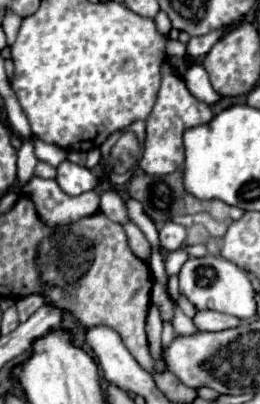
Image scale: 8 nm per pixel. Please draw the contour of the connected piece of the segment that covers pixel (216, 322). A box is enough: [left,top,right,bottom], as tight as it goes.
[194,312,242,332]

